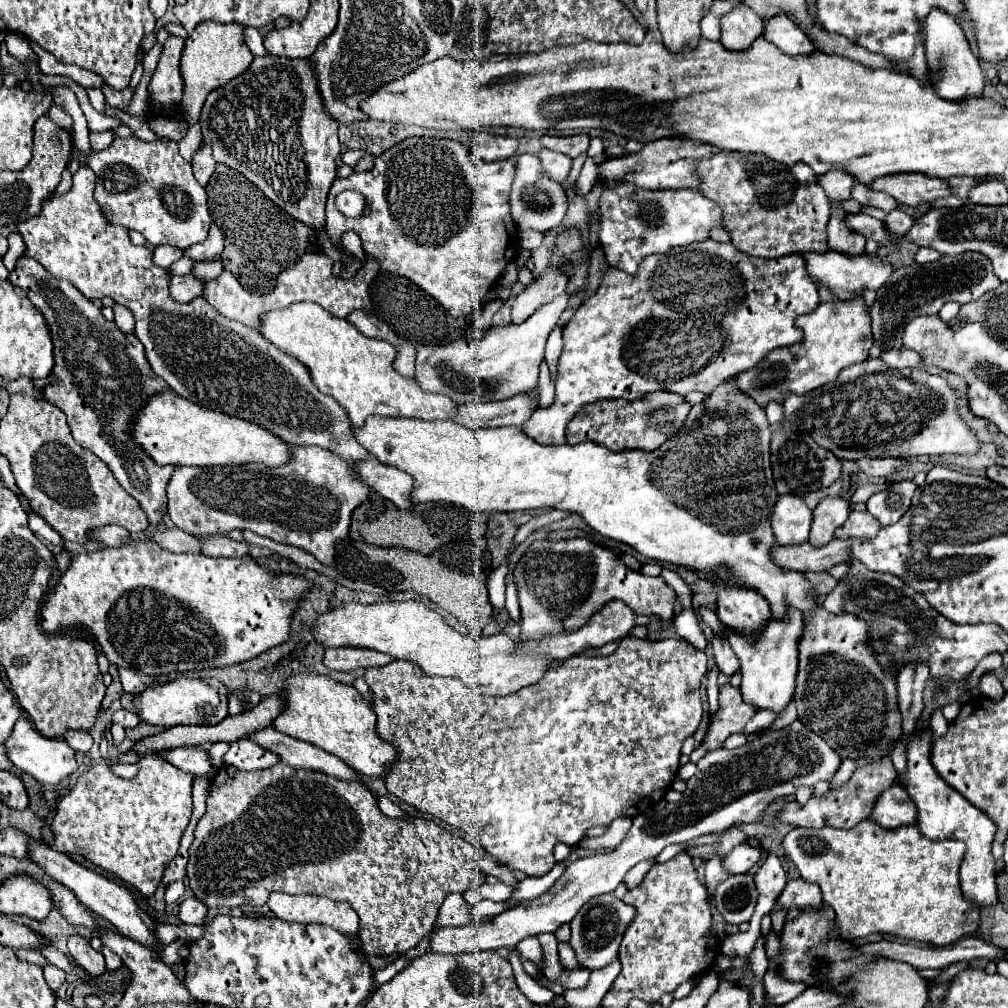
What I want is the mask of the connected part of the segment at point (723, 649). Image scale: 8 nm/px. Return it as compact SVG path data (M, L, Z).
M713 638L713 656L715 656L715 662L719 666L719 670L727 676L731 676L733 672L739 670L739 660L735 656L735 652L731 650L731 646L721 640L721 638Z

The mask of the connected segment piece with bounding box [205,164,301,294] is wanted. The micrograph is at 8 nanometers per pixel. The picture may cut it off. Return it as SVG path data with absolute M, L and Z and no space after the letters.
M223 164L215 166L215 172L205 190L211 218L213 222L217 222L225 236L225 270L229 270L249 292L265 294L265 290L273 288L273 276L277 278L277 274L285 270L285 266L299 262L301 222L275 206L255 184L245 180L237 170L231 170Z

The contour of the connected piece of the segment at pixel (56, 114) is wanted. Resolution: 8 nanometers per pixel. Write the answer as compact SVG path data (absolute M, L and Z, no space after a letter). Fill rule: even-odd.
M53 106L49 110L49 118L59 126L59 128L65 128L65 130L71 130L73 122L71 122L71 116L61 108L61 106Z

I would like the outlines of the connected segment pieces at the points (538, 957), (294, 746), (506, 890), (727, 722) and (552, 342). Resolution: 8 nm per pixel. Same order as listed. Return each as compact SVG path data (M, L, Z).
M535 936L523 938L523 940L517 944L517 952L519 952L521 956L525 956L527 960L535 962L539 970L543 970L543 950L541 950L541 944L537 942Z
M265 728L261 732L257 732L255 736L251 736L251 740L255 740L259 746L267 746L269 750L273 750L275 754L281 756L281 760L293 768L303 768L303 770L313 770L313 772L321 772L325 776L343 780L343 782L361 782L359 774L349 768L341 758L327 754L325 750L307 744L303 740L291 738L275 728Z
M485 882L485 884L479 886L479 890L481 890L483 898L495 900L495 902L507 900L507 898L511 898L511 894L515 892L515 888L509 886L509 884L505 884L505 882L495 882L495 884L487 884L487 882Z
M723 684L719 688L719 710L711 714L709 728L701 746L697 746L689 756L691 762L697 764L707 752L723 748L723 742L731 734L741 732L753 716L755 716L755 708L741 698L741 690L731 684Z
M559 323L555 325L545 347L544 360L548 364L551 382L555 382L557 377L557 362L563 348L562 328Z

